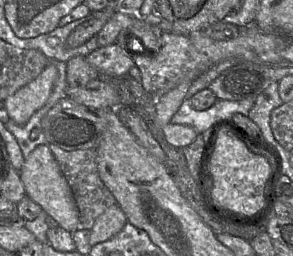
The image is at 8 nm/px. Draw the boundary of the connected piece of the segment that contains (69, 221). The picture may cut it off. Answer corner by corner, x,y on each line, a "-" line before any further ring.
49,145
37,146
24,159
19,176
24,185
26,195
37,203
50,217
55,219
60,227
69,232
78,230
79,213
71,188
62,174

